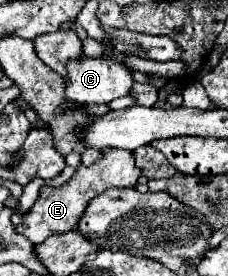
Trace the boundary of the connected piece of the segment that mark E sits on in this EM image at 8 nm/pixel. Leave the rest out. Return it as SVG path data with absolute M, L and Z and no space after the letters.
M109 149L101 151L101 159L89 167L79 165L75 169L75 175L59 189L53 189L49 185L41 187L41 195L37 203L31 207L29 215L23 217L23 223L17 227L17 233L25 235L31 243L41 243L49 235L67 233L77 227L79 217L83 215L87 203L97 197L99 193L107 191L109 187L135 187L137 179L141 177L141 169L135 165L135 157L131 151L125 149Z

